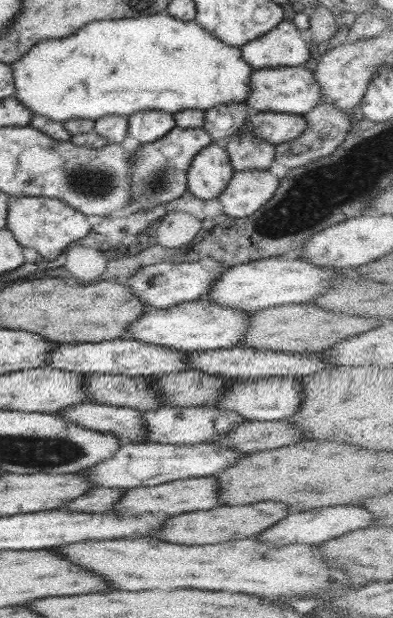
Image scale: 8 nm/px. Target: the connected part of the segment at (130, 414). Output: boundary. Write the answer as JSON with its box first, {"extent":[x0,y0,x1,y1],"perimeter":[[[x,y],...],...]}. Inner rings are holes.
{"extent":[58,403,146,443],"perimeter":[[[86,403],[73,404],[68,409],[58,411],[68,422],[76,422],[90,430],[109,432],[125,442],[144,443],[146,424],[139,409],[112,405]]]}

